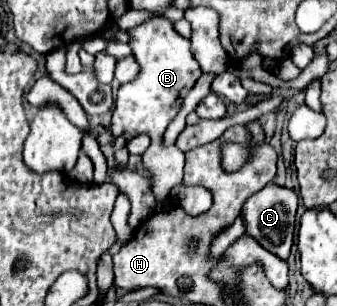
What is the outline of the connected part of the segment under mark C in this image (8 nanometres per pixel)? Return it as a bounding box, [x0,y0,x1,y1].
[240,184,298,260]

